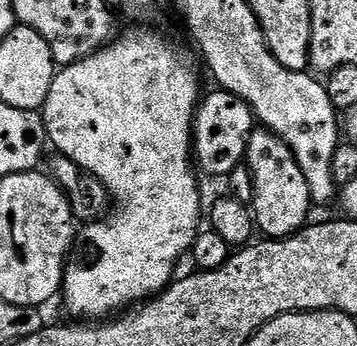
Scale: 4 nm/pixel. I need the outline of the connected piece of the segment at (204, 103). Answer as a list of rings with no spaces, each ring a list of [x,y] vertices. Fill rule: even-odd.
[[[235,91],[212,92],[201,99],[197,109],[196,117],[192,120],[192,154],[194,164],[201,173],[208,176],[220,176],[226,178],[238,165],[245,163],[248,154],[248,143],[254,131],[254,117],[252,108]]]

